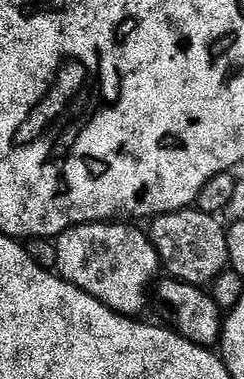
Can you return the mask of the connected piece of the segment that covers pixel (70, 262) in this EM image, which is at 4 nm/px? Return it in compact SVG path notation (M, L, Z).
M91 221L87 225L67 229L54 238L54 268L64 281L93 295L101 303L111 301L108 307L118 313L132 309L135 315L139 315L147 301L147 284L151 276L161 269L161 258L150 236L131 225L134 224Z

